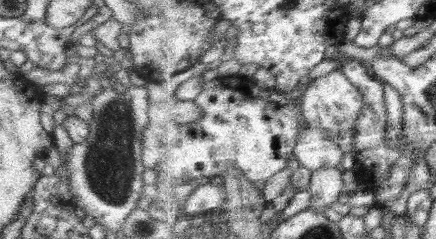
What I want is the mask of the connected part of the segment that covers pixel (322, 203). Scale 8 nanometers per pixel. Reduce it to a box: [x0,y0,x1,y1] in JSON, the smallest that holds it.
[310,167,345,213]

